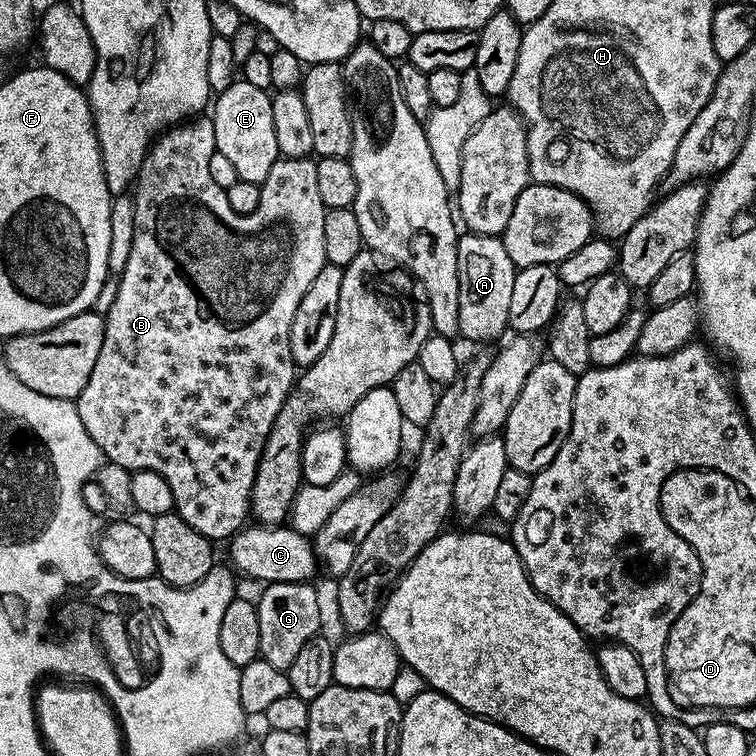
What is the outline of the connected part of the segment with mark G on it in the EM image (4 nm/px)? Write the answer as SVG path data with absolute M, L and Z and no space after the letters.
M282 582L267 585L256 604L258 610L258 634L260 635L260 656L287 670L296 659L306 642L318 635L320 628L320 596L311 583L295 584Z

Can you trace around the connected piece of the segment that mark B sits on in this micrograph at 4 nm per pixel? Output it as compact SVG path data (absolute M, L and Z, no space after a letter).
M193 118L167 129L149 148L148 156L142 162L134 181L133 246L130 248L125 270L118 276L118 298L114 298L114 302L107 305L98 362L94 362L94 370L90 370L90 378L74 403L82 418L82 426L86 426L86 434L94 438L101 453L111 463L132 472L154 470L162 474L162 478L170 482L170 490L176 503L176 515L190 522L190 526L194 526L198 534L210 541L219 542L235 536L249 519L254 476L262 458L262 450L266 446L266 438L298 379L298 366L292 361L290 354L290 330L294 326L294 314L298 314L298 302L302 302L306 290L310 290L310 282L314 282L318 270L322 270L326 263L322 246L322 222L326 209L318 194L316 160L281 158L264 179L258 210L245 216L234 214L234 210L230 210L226 189L218 186L214 178L210 178L210 158L213 151L212 121L208 118Z

